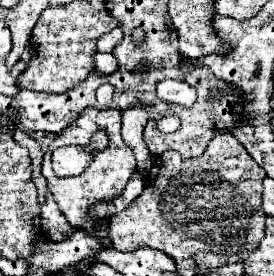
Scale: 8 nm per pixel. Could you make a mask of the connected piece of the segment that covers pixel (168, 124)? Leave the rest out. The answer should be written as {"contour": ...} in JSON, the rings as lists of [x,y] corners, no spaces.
{"contour":[[[165,115],[157,121],[159,131],[177,131],[179,129],[179,117],[177,115]]]}

